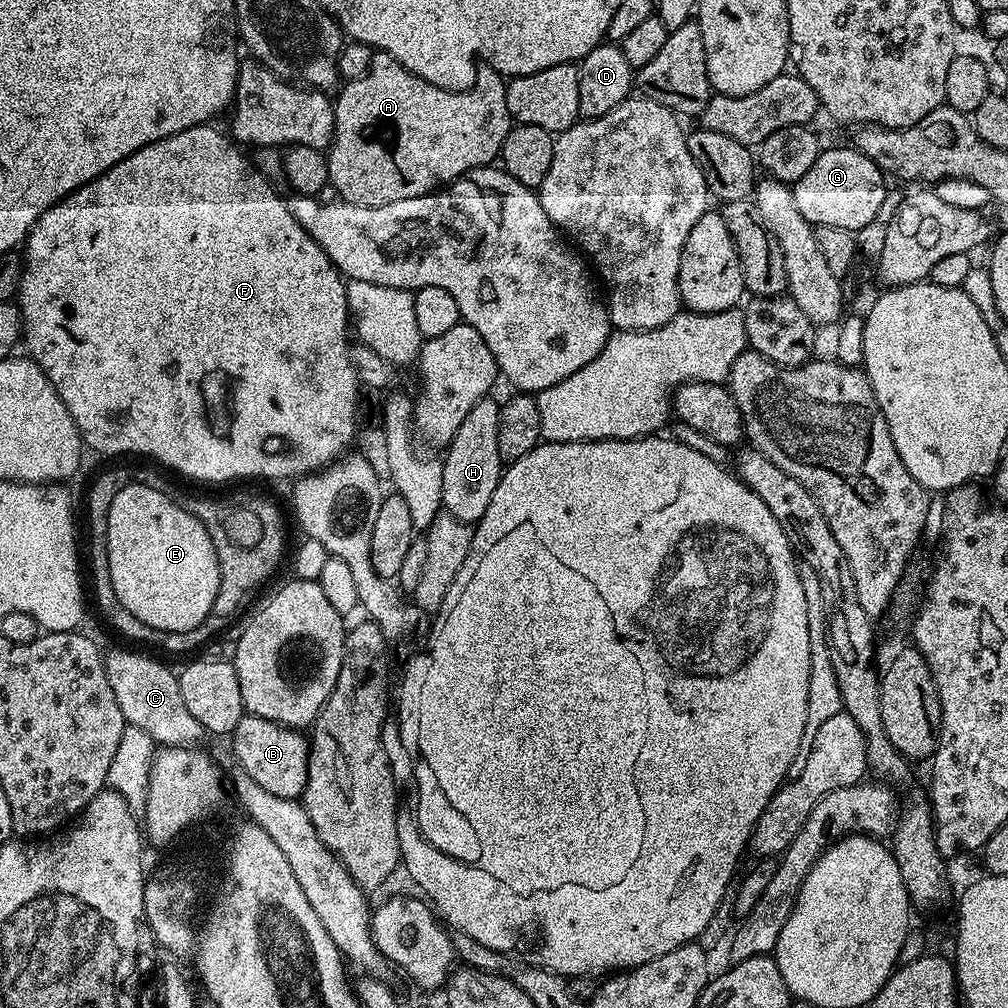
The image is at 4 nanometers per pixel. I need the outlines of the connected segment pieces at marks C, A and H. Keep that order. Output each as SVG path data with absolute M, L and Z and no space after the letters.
M120 648L105 655L104 665L106 678L110 678L110 690L114 690L114 698L118 698L125 725L150 734L152 741L160 746L188 746L205 739L204 727L190 714L186 702L182 702L179 675L171 672L162 661Z
M379 50L373 51L372 61L368 72L362 78L347 81L339 89L340 97L335 97L336 133L332 136L332 143L327 149L328 158L328 182L331 191L336 191L341 201L354 206L386 206L390 202L402 202L402 198L418 198L427 192L437 191L453 180L461 179L472 168L483 168L491 165L499 157L500 147L506 138L506 134L514 127L514 121L510 110L506 106L506 90L508 89L505 77L493 70L490 66L484 66L476 73L476 85L464 92L451 92L445 88L434 86L422 78L415 76L406 66L402 66L390 54Z
M490 396L484 397L470 410L445 451L446 458L442 460L443 509L464 523L474 524L486 512L504 469L498 450L500 404L492 399Z

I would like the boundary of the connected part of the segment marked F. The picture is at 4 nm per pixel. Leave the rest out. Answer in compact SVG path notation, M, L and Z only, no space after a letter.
M211 123L199 124L193 128L182 130L178 134L170 134L153 144L142 146L134 154L130 154L122 162L118 162L110 170L97 176L88 184L75 188L69 196L63 197L50 210L41 214L40 220L31 225L28 238L22 245L22 271L20 273L20 291L18 293L18 307L22 321L22 340L28 349L27 355L36 361L36 365L44 371L46 378L58 390L58 398L66 402L66 410L74 418L76 428L80 431L83 443L88 444L96 452L105 452L108 456L120 456L123 452L137 452L140 456L153 456L160 464L189 476L192 480L236 480L239 476L265 476L268 480L284 480L287 476L299 478L315 474L328 467L334 460L349 451L352 439L356 436L356 411L360 408L360 388L362 381L356 374L356 367L352 364L352 348L348 344L350 336L350 313L348 311L348 289L345 277L332 265L326 250L302 230L298 218L290 214L287 199L272 189L273 181L265 176L251 159L248 160L239 152L241 149L227 135L223 136L218 129L212 128Z

